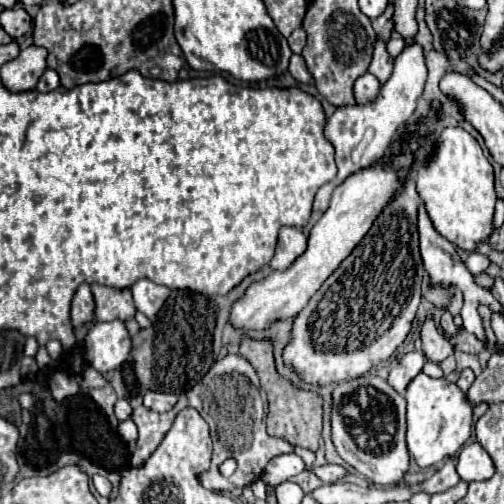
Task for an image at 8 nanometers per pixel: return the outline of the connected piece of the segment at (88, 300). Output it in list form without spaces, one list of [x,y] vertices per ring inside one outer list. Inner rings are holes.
[[[82,284],[72,300],[72,324],[74,328],[94,320],[94,298],[88,284]]]

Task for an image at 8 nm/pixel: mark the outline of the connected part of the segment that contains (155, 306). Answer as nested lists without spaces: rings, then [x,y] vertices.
[[[148,278],[138,280],[132,288],[132,296],[134,296],[134,304],[138,308],[138,312],[146,314],[150,320],[156,318],[156,314],[160,312],[160,308],[164,306],[166,298],[170,296],[170,288],[160,286]]]

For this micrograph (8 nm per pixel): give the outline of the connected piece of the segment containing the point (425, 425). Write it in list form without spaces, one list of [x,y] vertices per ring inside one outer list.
[[[420,372],[406,388],[406,402],[406,444],[410,456],[420,468],[434,466],[444,458],[458,454],[458,450],[468,442],[472,434],[474,406],[470,406],[466,394],[456,384],[444,378],[434,380]]]

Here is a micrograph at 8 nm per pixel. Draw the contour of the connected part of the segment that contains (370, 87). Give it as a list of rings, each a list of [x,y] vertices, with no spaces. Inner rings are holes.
[[[362,74],[362,78],[356,78],[354,82],[354,98],[358,104],[372,102],[380,92],[380,82],[372,74]]]

